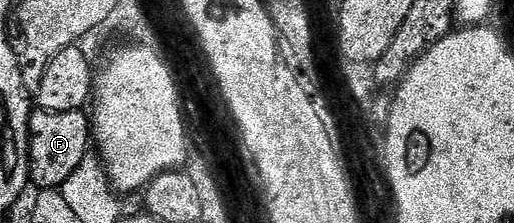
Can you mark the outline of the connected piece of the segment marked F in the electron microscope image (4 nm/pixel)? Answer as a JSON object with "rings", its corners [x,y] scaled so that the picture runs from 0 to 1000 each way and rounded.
{"rings":[[[72,489],[56,516],[56,803],[78,852],[117,852],[119,825],[161,731],[161,713],[177,668],[177,525],[171,502],[148,489],[146,498],[91,498]]]}

